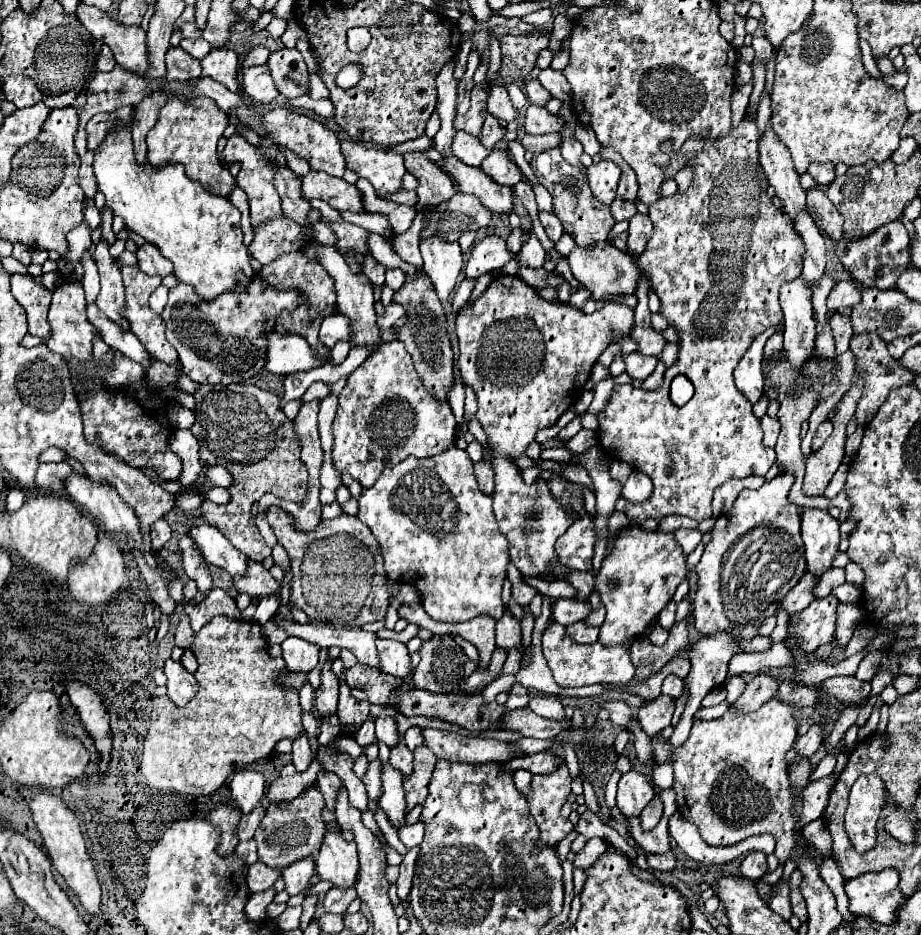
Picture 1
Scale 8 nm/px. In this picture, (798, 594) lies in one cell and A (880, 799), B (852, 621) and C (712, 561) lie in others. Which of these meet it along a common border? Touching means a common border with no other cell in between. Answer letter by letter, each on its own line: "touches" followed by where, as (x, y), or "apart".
A: apart
B: apart
C: touches (790, 589)

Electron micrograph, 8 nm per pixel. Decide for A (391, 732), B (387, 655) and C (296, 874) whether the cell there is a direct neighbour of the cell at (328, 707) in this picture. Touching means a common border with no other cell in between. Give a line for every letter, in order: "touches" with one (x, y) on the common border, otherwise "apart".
A: apart
B: apart
C: apart

